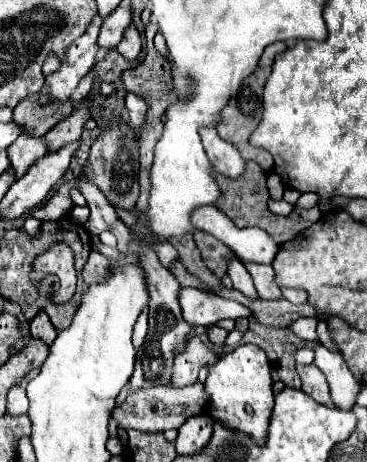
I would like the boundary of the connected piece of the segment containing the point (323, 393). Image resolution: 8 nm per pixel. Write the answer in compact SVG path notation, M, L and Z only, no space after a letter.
M314 363L297 365L296 370L302 382L301 390L310 394L314 400L332 406L329 385L322 371Z

